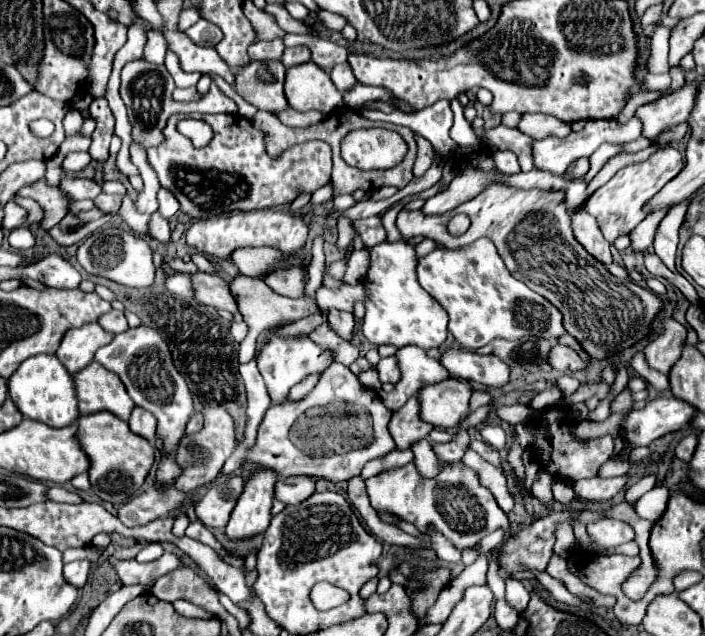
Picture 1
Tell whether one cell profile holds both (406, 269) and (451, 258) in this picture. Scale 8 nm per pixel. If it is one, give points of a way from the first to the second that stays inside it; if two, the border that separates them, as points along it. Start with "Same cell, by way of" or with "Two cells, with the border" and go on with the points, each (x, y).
Two cells, with the border (420, 259), (416, 267), (418, 283), (431, 296), (434, 296), (434, 299), (438, 300), (444, 311), (447, 311), (449, 317), (447, 328), (449, 332)

